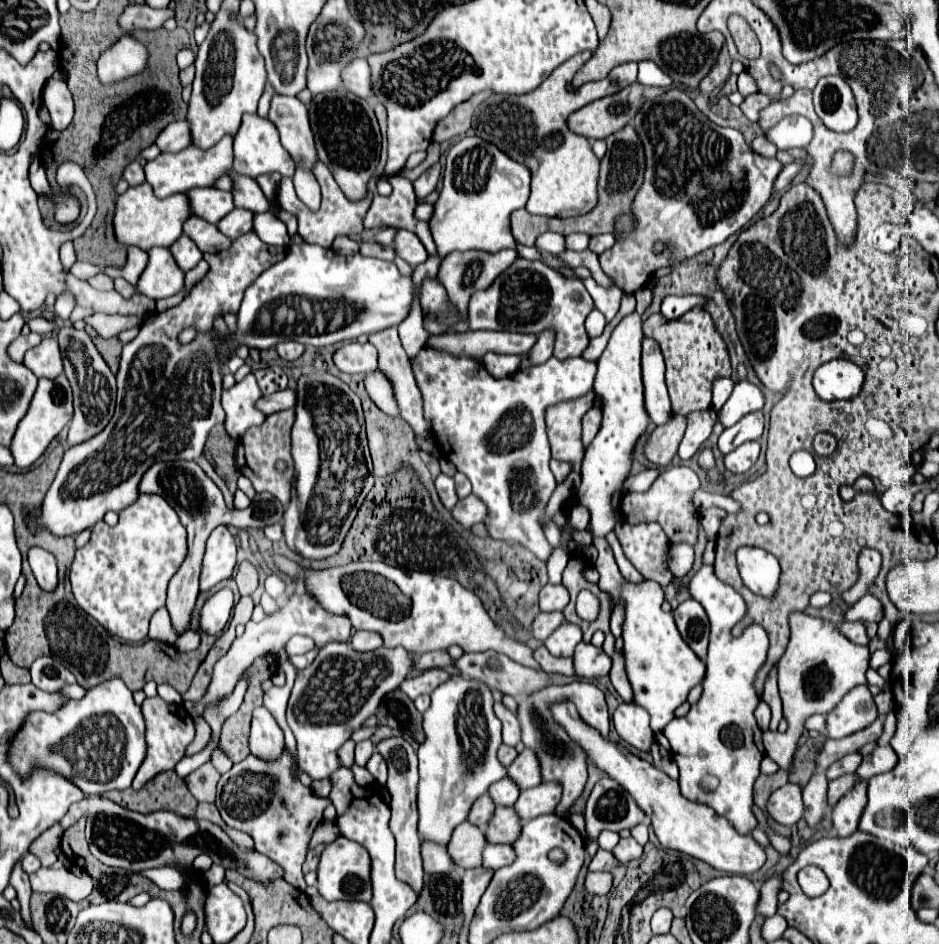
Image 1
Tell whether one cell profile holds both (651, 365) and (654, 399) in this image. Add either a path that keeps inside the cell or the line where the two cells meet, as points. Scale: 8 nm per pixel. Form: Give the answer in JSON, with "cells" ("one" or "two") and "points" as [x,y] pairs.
{"cells":"one","points":[[652,382]]}

